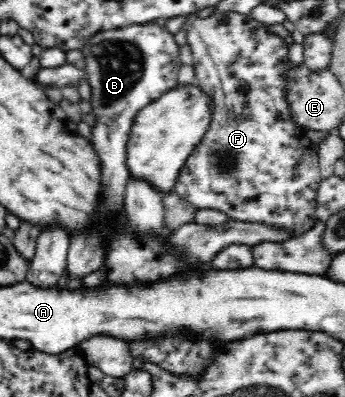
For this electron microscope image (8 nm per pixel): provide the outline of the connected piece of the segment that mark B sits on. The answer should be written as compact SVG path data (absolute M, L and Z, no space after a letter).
M148 22L147 24L134 24L130 27L122 28L121 30L109 30L109 31L100 31L95 35L92 35L91 38L88 39L88 42L80 49L85 56L86 67L85 70L89 75L89 86L91 86L91 94L90 104L92 105L91 113L96 117L96 124L92 127L92 138L90 141L93 144L95 153L97 154L97 159L99 164L101 164L101 187L98 188L97 195L97 203L94 205L99 205L99 209L101 209L101 215L93 215L95 211L91 212L89 215L88 223L83 228L78 228L70 237L70 246L67 254L67 267L66 271L68 272L69 280L76 278L83 278L84 276L92 273L93 271L97 271L101 269L101 265L105 263L106 255L108 251L111 249L105 249L105 247L111 247L112 237L116 236L117 225L121 223L120 215L121 212L124 211L125 202L124 197L126 194L126 187L130 181L129 170L126 169L125 165L125 145L127 145L127 139L129 139L129 131L133 122L135 121L136 115L143 109L145 106L148 106L149 103L155 101L157 98L161 97L161 95L165 95L172 91L173 89L178 88L178 78L179 69L183 66L179 61L179 49L180 46L175 42L174 34L167 31L165 27L161 27L159 24L154 22Z

